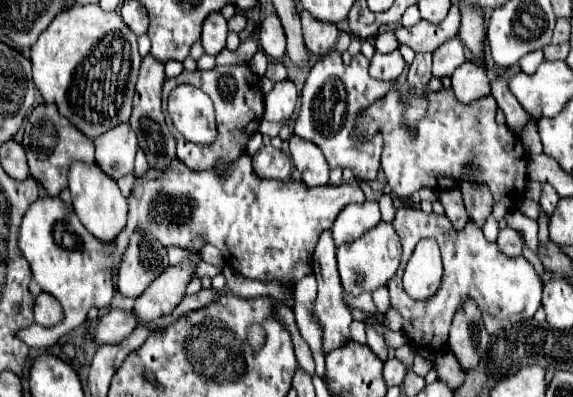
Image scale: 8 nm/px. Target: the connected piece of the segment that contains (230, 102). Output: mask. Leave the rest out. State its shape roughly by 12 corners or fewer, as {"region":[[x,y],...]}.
{"region":[[248,62],[182,72],[214,102],[218,138],[198,146],[170,124],[190,170],[236,162],[264,118],[262,80]]}

